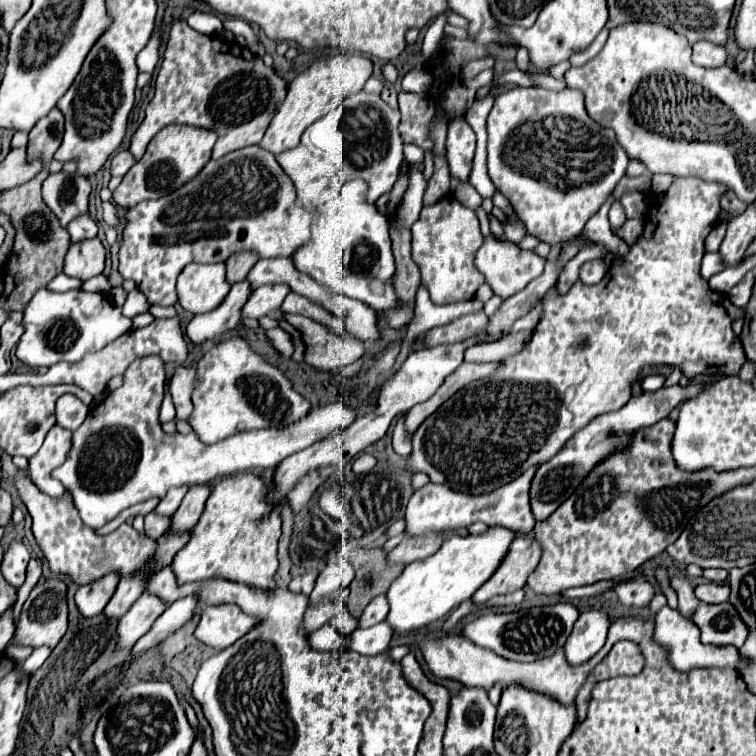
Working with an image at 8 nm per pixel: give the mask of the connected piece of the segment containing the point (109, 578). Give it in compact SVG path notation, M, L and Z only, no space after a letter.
M110 573L100 581L94 581L90 585L82 585L76 591L76 605L84 617L96 617L104 611L110 597L114 595L114 589L118 585L118 575Z

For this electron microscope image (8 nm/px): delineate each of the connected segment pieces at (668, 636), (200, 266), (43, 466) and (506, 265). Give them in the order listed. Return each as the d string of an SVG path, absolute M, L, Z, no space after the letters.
M668 605L662 607L662 611L656 615L656 625L654 625L654 641L668 651L668 663L676 671L692 671L692 669L704 669L704 667L720 667L720 669L734 669L742 671L752 663L752 659L744 657L740 649L732 645L704 645L700 641L700 629L694 621L684 619L676 609L670 609Z
M190 263L178 275L176 287L178 287L180 305L194 315L212 311L214 307L218 307L222 303L222 299L230 291L230 285L226 283L226 277L224 277L224 263Z
M54 425L48 431L40 451L28 459L28 471L32 475L32 481L46 495L58 497L64 493L64 485L52 477L52 471L64 463L66 453L70 449L70 437L72 437L72 431L60 425Z
M490 233L488 237L484 237L480 249L476 251L474 263L476 263L476 269L486 277L486 283L492 287L492 291L502 299L508 299L514 293L522 291L532 279L536 279L544 271L546 259L536 255L532 249L520 249L518 243L512 243L506 237L500 239L494 233Z

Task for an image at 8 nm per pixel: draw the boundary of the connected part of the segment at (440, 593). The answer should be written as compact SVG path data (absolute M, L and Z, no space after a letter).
M492 527L482 535L448 535L448 539L444 539L442 547L434 555L424 561L410 563L392 581L390 589L386 591L386 599L390 605L386 623L392 627L394 633L406 633L448 615L460 603L470 599L476 589L484 585L484 581L490 579L490 575L504 559L514 535L516 533L504 527Z

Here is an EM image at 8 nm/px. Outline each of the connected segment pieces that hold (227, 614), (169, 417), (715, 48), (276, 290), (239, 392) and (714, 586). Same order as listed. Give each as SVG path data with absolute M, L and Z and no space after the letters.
M234 603L208 605L200 611L200 623L194 635L202 643L220 651L244 635L244 631L250 631L252 623L256 623L256 619L242 613Z
M166 393L164 395L164 401L162 401L162 409L160 409L160 421L162 423L168 423L168 421L174 421L176 413L174 413L174 403L172 403L172 395Z
M698 41L692 45L692 63L700 67L720 67L726 61L724 47L712 41Z
M262 285L262 287L254 289L252 295L248 297L246 305L242 307L242 315L258 319L272 311L278 311L284 297L288 295L288 291L290 291L288 285Z
M242 337L212 347L198 361L196 371L198 387L192 395L194 413L190 425L204 443L216 443L236 435L238 431L290 425L300 421L312 409L310 401L292 389L292 383L282 375L282 371L256 355Z
M702 583L694 587L694 593L704 603L720 603L730 597L730 587L726 583Z

